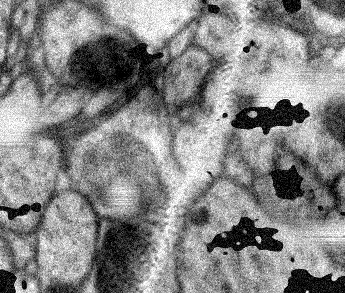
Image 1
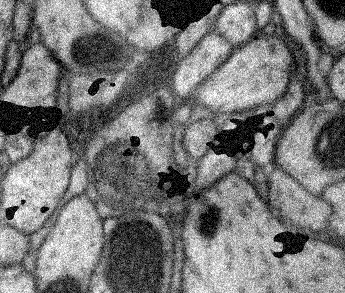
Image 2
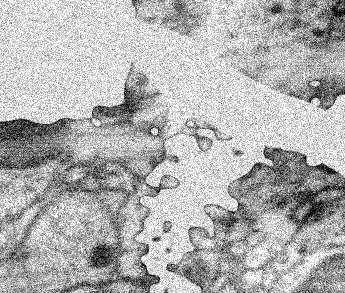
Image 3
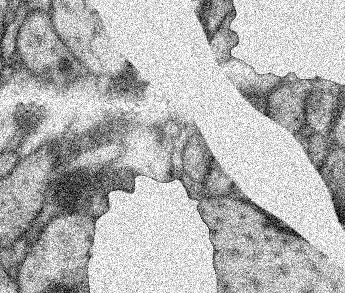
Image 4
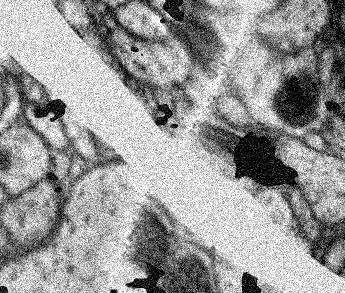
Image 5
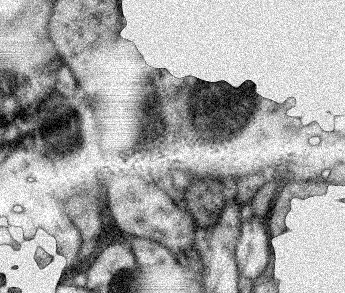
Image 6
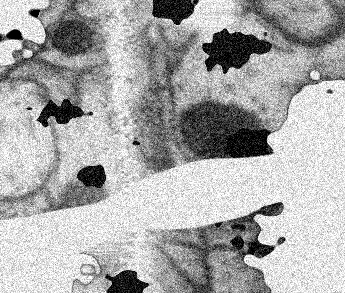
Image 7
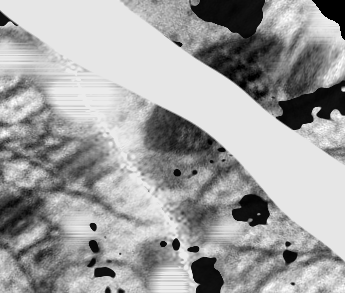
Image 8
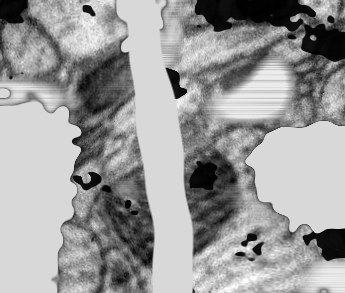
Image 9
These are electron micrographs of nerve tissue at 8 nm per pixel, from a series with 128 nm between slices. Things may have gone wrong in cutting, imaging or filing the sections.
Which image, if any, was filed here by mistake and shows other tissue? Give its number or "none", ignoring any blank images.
3

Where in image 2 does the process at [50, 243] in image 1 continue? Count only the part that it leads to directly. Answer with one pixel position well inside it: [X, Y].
[74, 240]

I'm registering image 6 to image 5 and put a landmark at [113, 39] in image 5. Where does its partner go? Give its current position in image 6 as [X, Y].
[188, 258]

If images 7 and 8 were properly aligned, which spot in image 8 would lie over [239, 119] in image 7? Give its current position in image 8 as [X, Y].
[210, 55]

